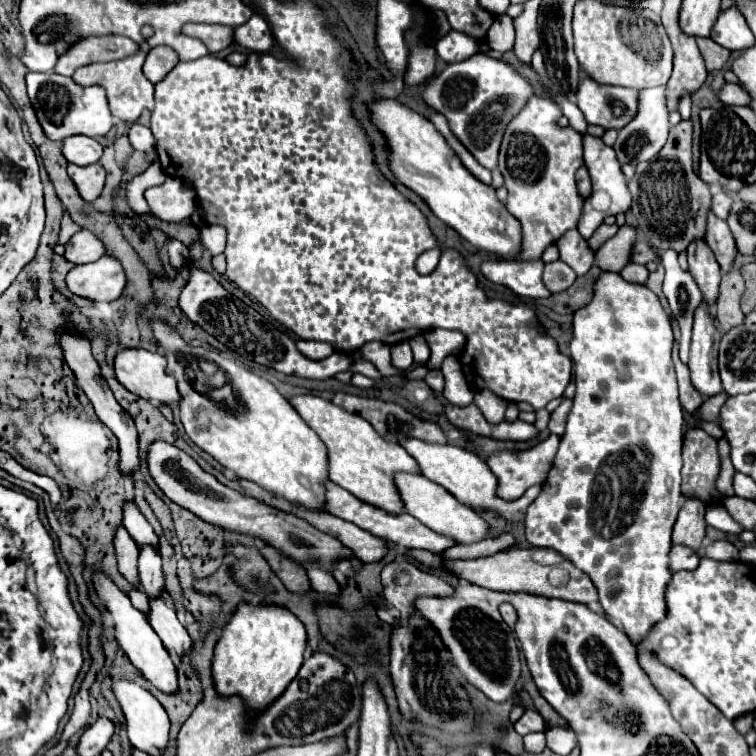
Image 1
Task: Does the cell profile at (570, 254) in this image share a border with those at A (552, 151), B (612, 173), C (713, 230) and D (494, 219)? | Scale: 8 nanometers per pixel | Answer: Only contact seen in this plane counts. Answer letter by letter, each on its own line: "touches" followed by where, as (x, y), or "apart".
A: touches (565, 232)
B: touches (581, 234)
C: apart
D: apart

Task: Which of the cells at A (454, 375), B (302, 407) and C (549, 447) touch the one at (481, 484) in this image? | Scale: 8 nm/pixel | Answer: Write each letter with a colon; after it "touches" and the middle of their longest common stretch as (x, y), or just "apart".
A: apart
B: touches (412, 456)
C: touches (497, 485)

